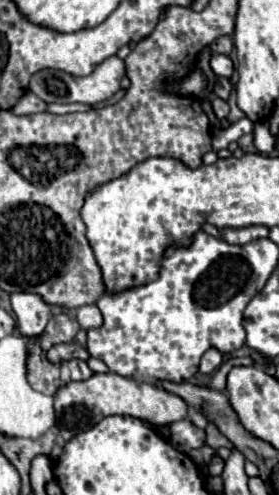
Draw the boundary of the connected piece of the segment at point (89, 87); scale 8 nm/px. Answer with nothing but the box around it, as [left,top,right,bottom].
[29,55,125,105]

